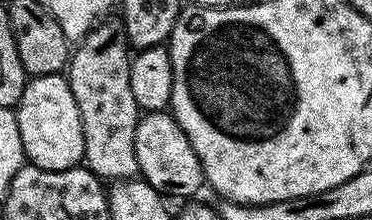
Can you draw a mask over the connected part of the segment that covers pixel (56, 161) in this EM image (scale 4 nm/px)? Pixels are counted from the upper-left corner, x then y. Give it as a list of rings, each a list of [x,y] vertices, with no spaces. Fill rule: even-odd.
[[[65,74],[36,75],[27,82],[16,108],[23,153],[33,166],[63,171],[85,160],[84,125]]]

